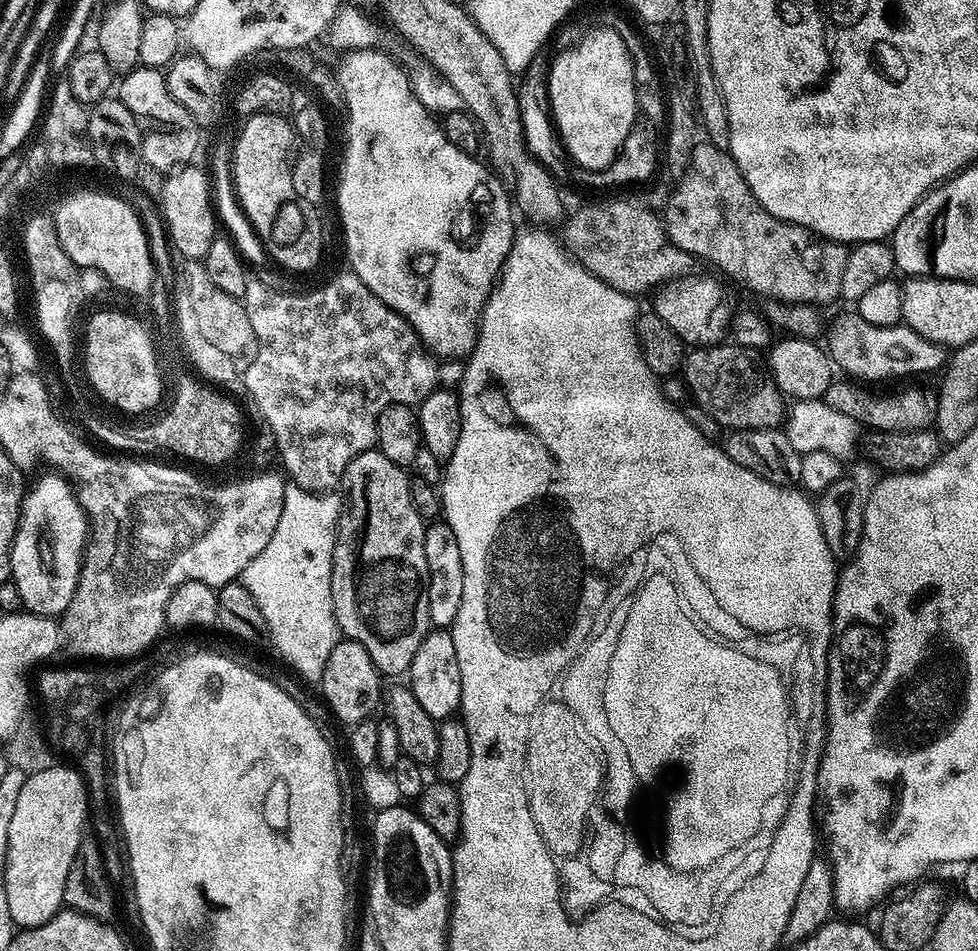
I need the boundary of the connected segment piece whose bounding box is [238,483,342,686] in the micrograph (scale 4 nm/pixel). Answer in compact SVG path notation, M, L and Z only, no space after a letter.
M289 483L284 490L282 518L278 518L278 527L274 529L274 538L266 542L266 550L246 566L238 580L253 595L254 602L265 618L270 644L280 651L280 656L289 664L291 671L301 681L309 680L312 686L319 685L326 670L326 658L334 650L336 641L341 639L340 627L334 618L332 605L332 559L336 545L336 533L342 515L342 496L339 491L310 492L297 484Z

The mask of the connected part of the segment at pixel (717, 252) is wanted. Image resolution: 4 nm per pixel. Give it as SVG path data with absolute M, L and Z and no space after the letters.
M703 142L693 150L692 162L685 176L678 180L668 209L662 212L664 228L678 247L686 250L694 258L702 256L717 264L726 275L744 282L752 291L768 300L782 300L785 304L814 304L825 306L831 300L840 300L842 274L846 270L849 249L843 243L826 240L789 220L770 214L754 198L742 170L734 162L731 152L717 144Z

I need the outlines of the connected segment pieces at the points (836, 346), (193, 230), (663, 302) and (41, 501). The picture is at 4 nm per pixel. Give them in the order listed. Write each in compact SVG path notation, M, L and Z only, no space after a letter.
M848 310L845 316L838 317L833 324L831 321L827 336L826 351L832 357L833 365L839 371L840 368L844 371L841 373L860 382L892 380L895 376L920 376L923 372L939 373L946 364L946 349L943 344L922 338L922 334L903 322L894 326L873 326L871 322L866 322L866 318Z
M181 166L167 177L160 188L158 208L162 213L164 226L171 247L181 252L184 260L203 261L210 242L218 235L218 217L214 211L214 192L210 187L210 176L207 171L193 166Z
M689 274L665 285L655 293L654 311L674 334L678 334L685 345L707 346L725 339L734 315L734 308L728 305L728 296L718 281L710 276Z
M63 475L44 476L36 485L27 489L24 505L20 508L20 525L12 543L12 580L22 594L25 609L34 616L59 617L67 613L70 602L76 593L80 566L84 563L84 554L90 535L88 517L76 495L73 485Z

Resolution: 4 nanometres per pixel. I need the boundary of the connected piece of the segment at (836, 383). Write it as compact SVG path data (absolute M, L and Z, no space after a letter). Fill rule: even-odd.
M848 378L833 379L832 385L825 390L823 400L826 406L839 410L854 418L854 422L868 430L877 432L922 432L933 427L936 419L936 397L930 391L894 392L890 396L875 396L867 392L867 387ZM844 379L844 380L840 380ZM860 387L860 388L859 388Z

